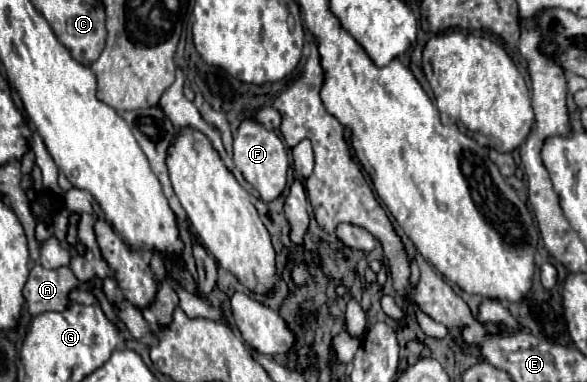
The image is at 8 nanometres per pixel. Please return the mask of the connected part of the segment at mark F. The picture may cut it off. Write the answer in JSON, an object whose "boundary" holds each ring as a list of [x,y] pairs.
{"boundary":[[[255,119],[243,121],[241,127],[237,129],[237,137],[233,141],[233,163],[243,173],[245,181],[259,191],[265,203],[275,201],[283,193],[287,185],[287,169],[289,169],[289,157],[285,145],[273,131],[267,131]]]}

